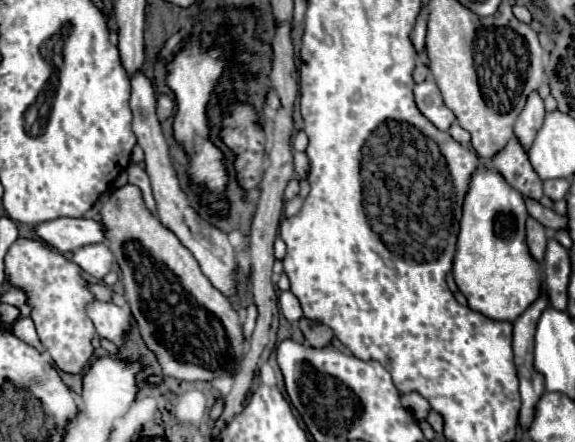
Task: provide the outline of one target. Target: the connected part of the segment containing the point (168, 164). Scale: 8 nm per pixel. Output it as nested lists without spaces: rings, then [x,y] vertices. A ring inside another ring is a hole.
[[[136,71],[130,77],[130,81],[132,81],[130,109],[134,113],[132,129],[134,129],[134,135],[138,139],[138,145],[144,149],[144,155],[146,155],[146,173],[150,177],[152,193],[154,193],[154,199],[158,203],[158,217],[170,231],[176,233],[176,237],[182,241],[182,245],[186,249],[190,249],[194,259],[200,263],[202,273],[212,281],[212,285],[228,297],[236,291],[236,277],[234,277],[236,255],[234,255],[234,249],[232,249],[228,237],[220,229],[216,229],[208,221],[200,219],[200,215],[190,207],[186,193],[182,193],[182,189],[180,189],[180,183],[176,179],[176,171],[174,171],[172,161],[170,161],[166,139],[164,139],[160,123],[156,119],[156,93],[154,93],[152,81],[142,71]]]

